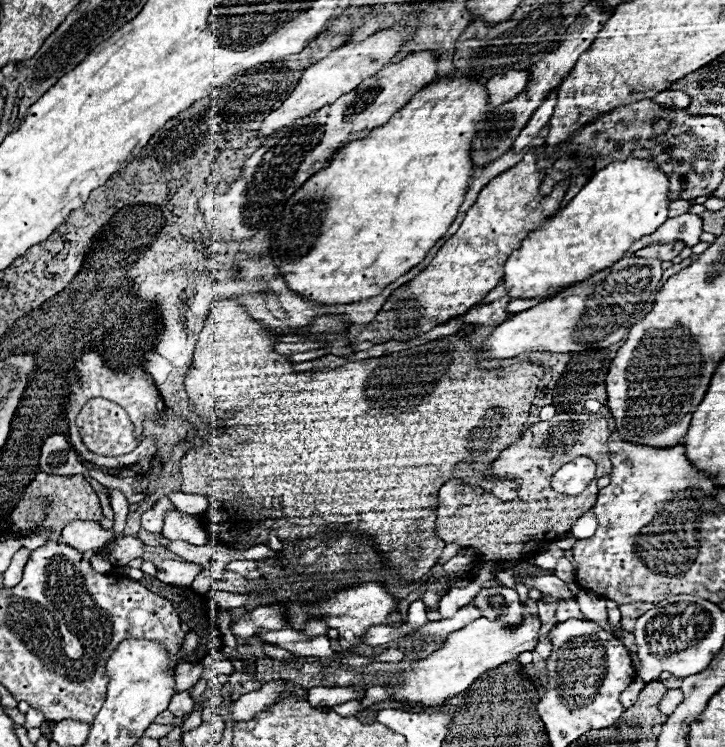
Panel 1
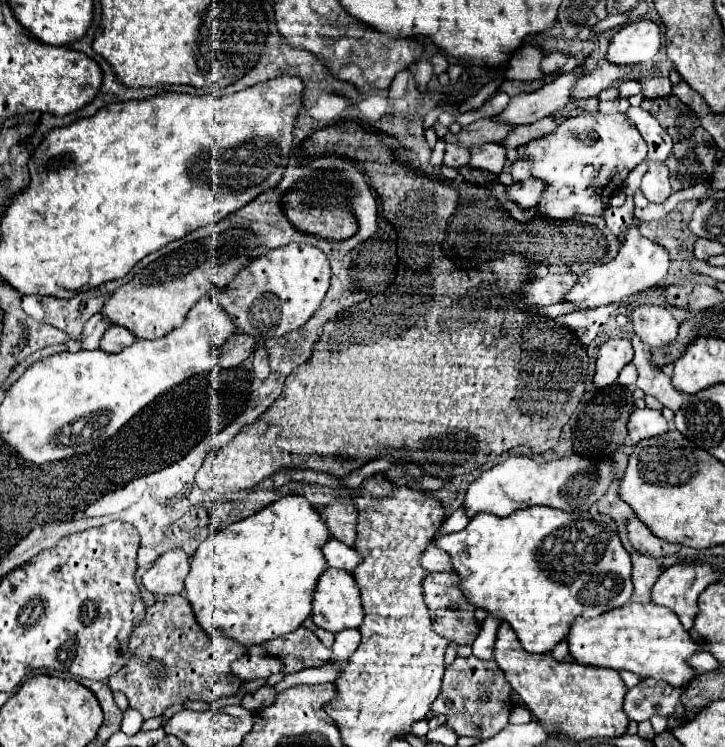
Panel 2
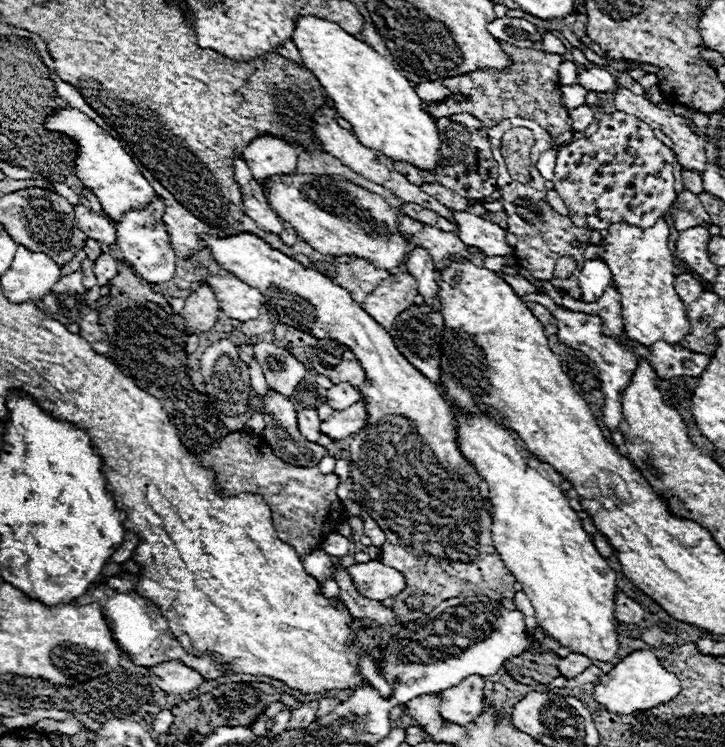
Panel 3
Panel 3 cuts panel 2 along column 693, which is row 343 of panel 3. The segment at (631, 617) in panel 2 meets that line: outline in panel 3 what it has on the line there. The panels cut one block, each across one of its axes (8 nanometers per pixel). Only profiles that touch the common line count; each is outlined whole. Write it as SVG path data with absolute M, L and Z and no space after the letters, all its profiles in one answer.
M660 218L650 230L638 230L636 226L614 224L608 228L604 244L604 260L614 274L614 288L620 292L622 322L626 338L652 346L658 340L678 344L688 334L686 308L674 292L674 254L668 248L670 228Z

